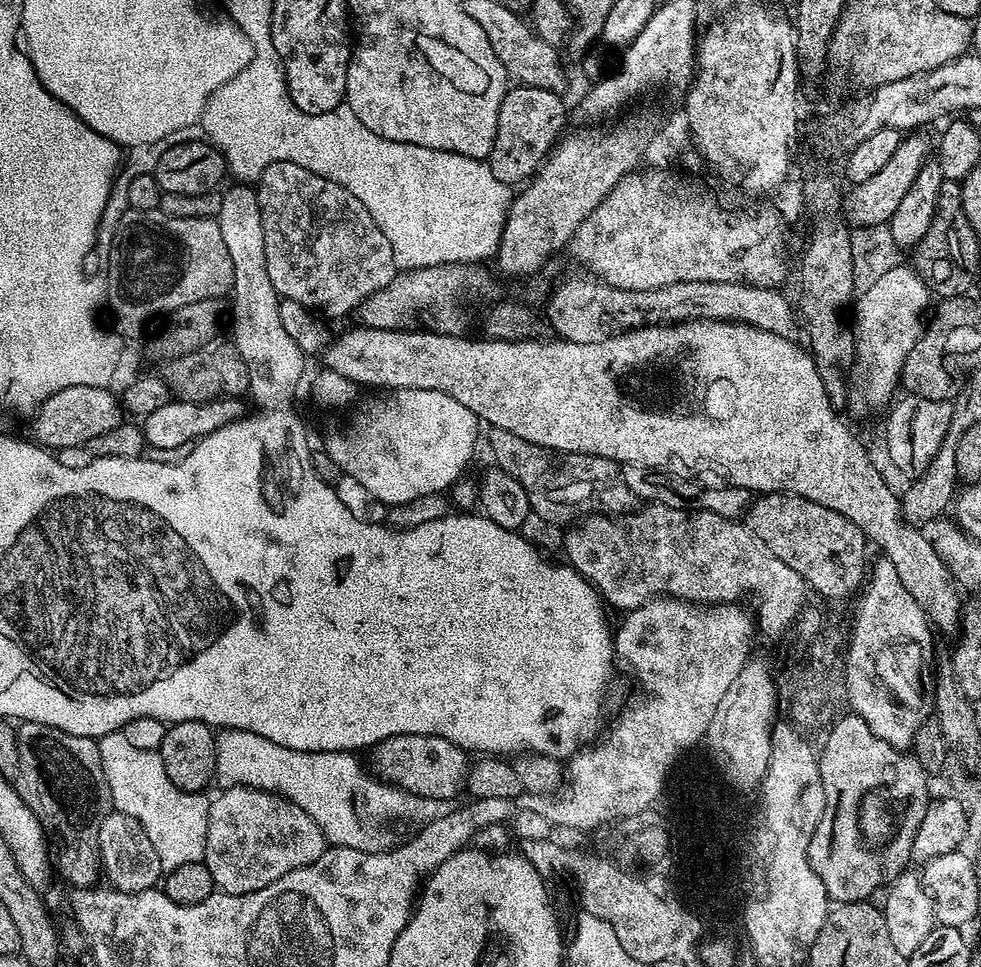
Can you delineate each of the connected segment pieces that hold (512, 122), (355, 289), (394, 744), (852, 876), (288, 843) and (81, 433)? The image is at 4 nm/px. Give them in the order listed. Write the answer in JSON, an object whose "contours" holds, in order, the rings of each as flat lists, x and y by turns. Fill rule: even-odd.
{"contours":[[[509,87,500,103,494,146,486,161,494,178,506,185,516,186,536,175,565,131,564,98,561,93,541,88]],[[279,160,264,168,258,183,255,185,255,190,262,214,262,230,266,238,266,270,270,270,270,282,274,282,277,296,298,302,305,308,313,309,325,317,344,316,347,312,355,313,368,296,390,286,390,282,397,276,398,269,394,262,394,250,390,246,386,234,382,234,378,222,374,222,374,218,370,218,370,210,366,210,366,206,362,206,362,202,358,202,358,198,354,198,354,194,350,194,350,190,346,190,338,182,330,182,330,178,322,178,294,162]],[[402,734,401,736,391,736,390,738,383,740,380,744,375,745,375,747,371,749,370,755,372,755,372,768,370,764,370,772,375,779,386,784,392,784,396,788,401,788,403,792,409,792,410,794,421,796,422,798,430,798,437,802,443,802,443,800,450,799,459,788,462,788,462,785,466,780,466,763,464,764,464,756,466,757,465,749,458,747,457,744,451,744,446,740,446,738,423,736,422,734]],[[847,714,828,734,818,752,820,777,824,791,824,813,812,831,812,844,808,847,810,866,822,878,829,901,853,904,855,900,868,900,874,890,891,885,909,867,914,846,914,834,926,814,929,773,912,754,892,748,866,726,862,717]],[[225,788,219,793,220,797,215,797,210,806,210,814,208,815,208,825,206,826,206,850,204,851,203,863,210,870,210,878,213,885,219,891,230,894,231,896,245,896,254,890,262,890,262,886,270,886,270,882,278,882,278,878,282,878,282,874,290,874,290,870,298,870,302,866,310,866,326,851,326,841,322,830,318,830,318,826,314,822,314,818,310,818,310,814,306,814,306,810,302,810,297,804,291,804,285,796,277,796,274,792,264,792,260,788]],[[70,386,66,390,58,390,46,398,34,413,36,420,36,436,45,449,76,448,79,444,91,445,94,438,114,430,125,419,126,413,121,401,107,387]]]}

